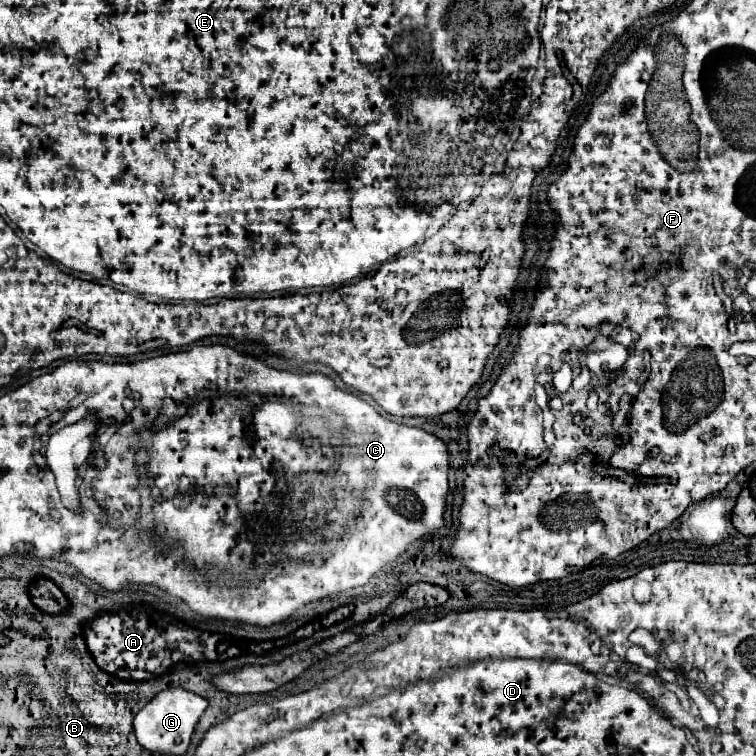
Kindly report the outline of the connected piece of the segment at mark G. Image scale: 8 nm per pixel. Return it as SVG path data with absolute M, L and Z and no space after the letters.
M170 687L170 689L160 691L134 717L134 733L138 737L138 743L148 751L184 755L190 745L196 723L198 723L200 715L206 711L206 707L208 707L208 701L204 697L190 693L182 687Z

